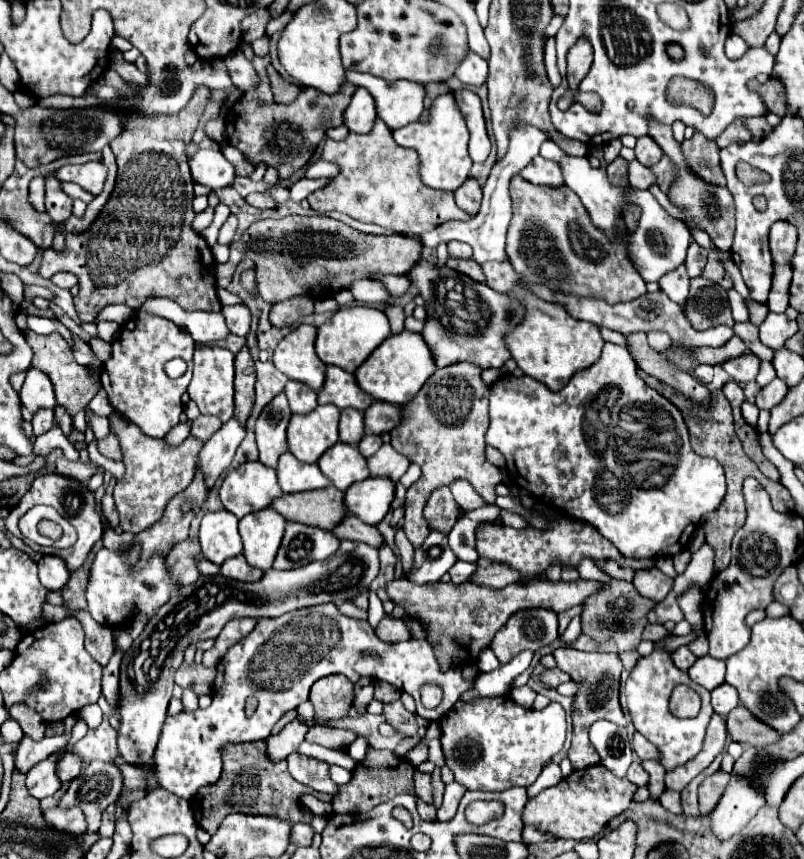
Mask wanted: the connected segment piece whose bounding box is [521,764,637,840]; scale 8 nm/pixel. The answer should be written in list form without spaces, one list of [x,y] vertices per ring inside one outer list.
[[[603,764],[571,772],[557,786],[545,788],[523,808],[523,822],[575,822],[575,840],[595,838],[617,814],[629,808],[635,786],[627,778],[617,778]]]

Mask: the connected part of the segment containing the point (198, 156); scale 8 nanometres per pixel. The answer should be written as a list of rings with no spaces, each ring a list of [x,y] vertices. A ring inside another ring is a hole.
[[[197,150],[189,156],[189,168],[193,182],[211,190],[225,188],[235,180],[233,164],[219,150]]]

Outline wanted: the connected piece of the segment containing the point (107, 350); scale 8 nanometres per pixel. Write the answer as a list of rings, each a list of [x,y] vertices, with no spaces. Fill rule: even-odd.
[[[91,338],[91,340],[89,340],[89,348],[93,350],[93,354],[95,354],[99,360],[104,360],[102,361],[103,363],[111,356],[111,344],[103,342],[101,338]]]

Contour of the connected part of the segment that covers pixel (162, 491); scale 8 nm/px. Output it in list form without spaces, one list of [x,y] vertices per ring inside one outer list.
[[[111,414],[111,430],[117,434],[123,450],[123,464],[127,466],[125,476],[115,486],[115,504],[121,518],[123,532],[139,534],[145,528],[153,526],[165,512],[167,502],[183,492],[195,478],[195,458],[203,448],[203,442],[195,436],[189,436],[179,446],[171,446],[165,440],[145,436],[135,424],[127,422],[119,414]]]

